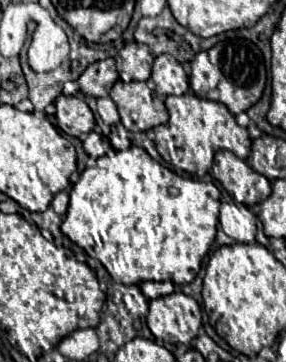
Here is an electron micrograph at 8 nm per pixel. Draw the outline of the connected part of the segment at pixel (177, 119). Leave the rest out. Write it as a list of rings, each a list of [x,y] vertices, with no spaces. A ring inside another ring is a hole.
[[[185,93],[181,97],[167,97],[165,107],[169,113],[169,121],[153,129],[154,143],[162,159],[175,169],[187,171],[193,177],[203,177],[211,169],[213,155],[221,149],[235,153],[239,159],[249,157],[251,137],[245,127],[237,125],[235,115],[225,105],[201,99],[193,93]]]

